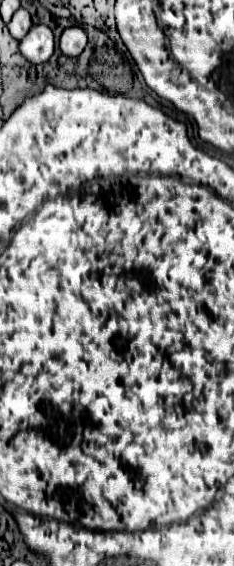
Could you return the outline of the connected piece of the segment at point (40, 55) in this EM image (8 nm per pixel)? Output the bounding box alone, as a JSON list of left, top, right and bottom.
[20,25,54,63]

